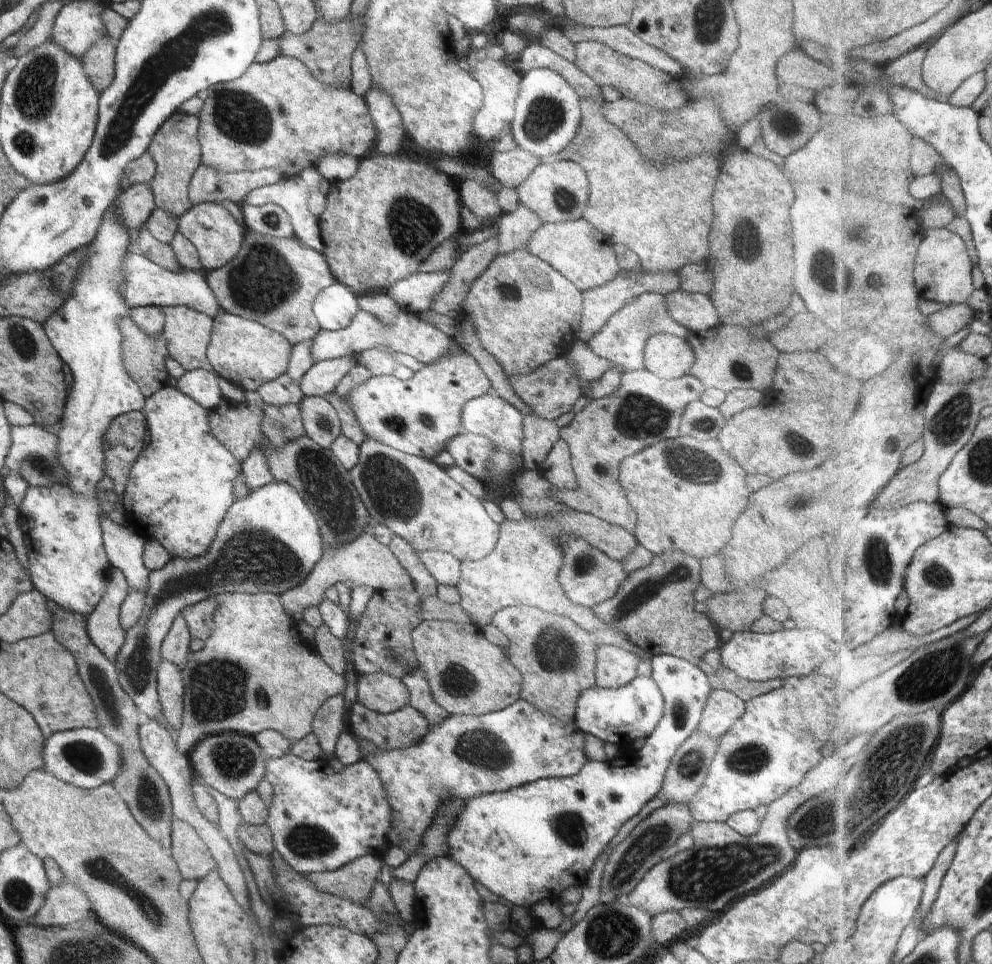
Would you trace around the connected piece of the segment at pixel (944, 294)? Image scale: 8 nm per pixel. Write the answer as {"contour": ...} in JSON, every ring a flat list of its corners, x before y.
{"contour":[[930,229,919,248,916,265,916,281,922,298,948,303,969,304,976,290,974,263,968,245,962,236,948,229]]}

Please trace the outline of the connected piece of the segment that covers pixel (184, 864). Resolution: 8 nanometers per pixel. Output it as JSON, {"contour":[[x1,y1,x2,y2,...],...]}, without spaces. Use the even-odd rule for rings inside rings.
{"contour":[[178,822,178,826,172,828,172,854,182,878,188,880,202,880,217,868,206,843,186,822],[174,836,178,836,176,842]]}

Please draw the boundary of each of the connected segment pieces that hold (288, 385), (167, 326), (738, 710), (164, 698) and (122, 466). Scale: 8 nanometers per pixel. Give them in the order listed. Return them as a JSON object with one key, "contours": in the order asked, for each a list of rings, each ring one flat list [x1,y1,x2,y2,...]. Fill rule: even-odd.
{"contours":[[[288,373,281,374,274,380,265,382,256,391,264,402,264,405,282,406,288,403,299,405,303,394,300,385]],[[182,305,159,309,164,315,163,335,169,356,187,371,194,369,214,371,206,356,213,319]],[[708,689,699,728,714,738,719,739,743,715,745,702,735,694,722,689]],[[161,660,157,670,157,693,165,717,178,734,183,719,184,685,177,664]],[[142,411,115,416,103,434,103,469,113,480,118,496,123,496,133,462,148,443,147,422]]]}

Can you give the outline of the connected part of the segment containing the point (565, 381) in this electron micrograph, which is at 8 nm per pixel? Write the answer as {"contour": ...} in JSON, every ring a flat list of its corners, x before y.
{"contour":[[562,355,550,360,529,372,527,375,508,377,508,384,521,401,524,401,534,412,534,414,549,421,556,421,562,414,572,412,578,398,582,395,581,384,576,369]]}

